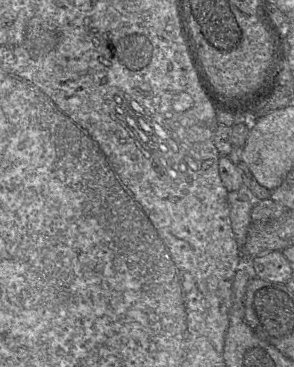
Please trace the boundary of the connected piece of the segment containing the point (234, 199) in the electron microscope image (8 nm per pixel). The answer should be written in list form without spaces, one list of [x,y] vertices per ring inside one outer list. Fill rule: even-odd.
[[[244,184],[238,190],[228,192],[230,224],[240,248],[246,241],[252,223],[251,211],[259,201],[250,188]]]

